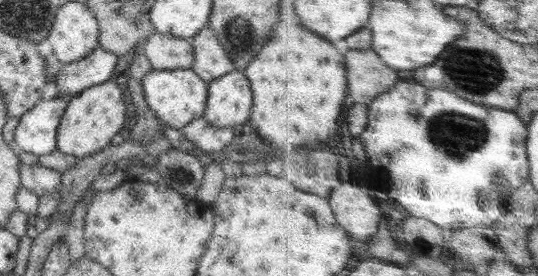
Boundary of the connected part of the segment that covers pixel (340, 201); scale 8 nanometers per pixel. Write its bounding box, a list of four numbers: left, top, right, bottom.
[331,183,383,241]

